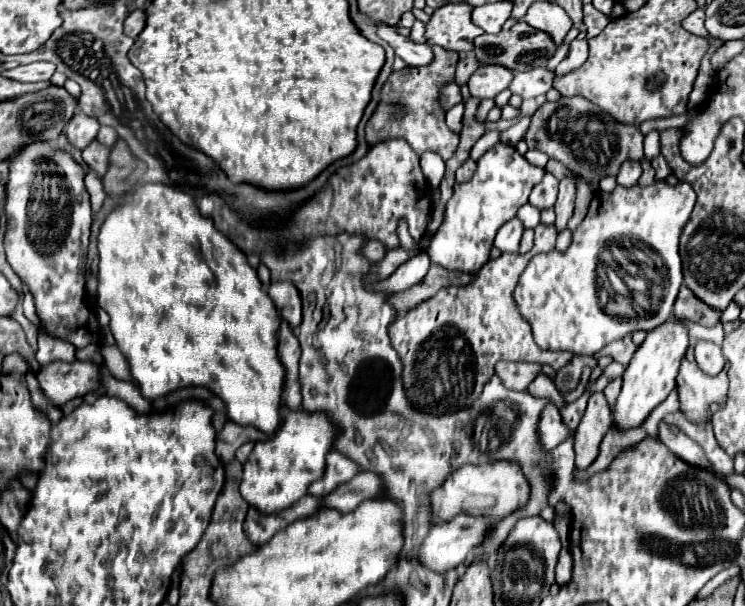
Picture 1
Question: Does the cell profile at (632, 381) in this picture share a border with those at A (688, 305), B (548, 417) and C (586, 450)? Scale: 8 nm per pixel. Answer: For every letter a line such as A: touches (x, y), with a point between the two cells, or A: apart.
A: touches (678, 317)
B: apart
C: touches (611, 417)

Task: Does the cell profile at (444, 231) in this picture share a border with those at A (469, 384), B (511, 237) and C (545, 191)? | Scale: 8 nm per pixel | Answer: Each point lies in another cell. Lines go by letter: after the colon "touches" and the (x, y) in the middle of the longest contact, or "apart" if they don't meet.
A: touches (480, 267)
B: touches (500, 228)
C: touches (535, 185)

